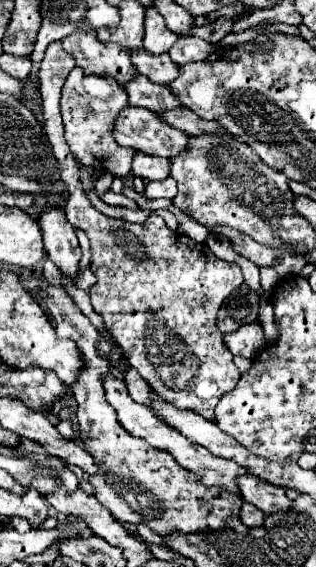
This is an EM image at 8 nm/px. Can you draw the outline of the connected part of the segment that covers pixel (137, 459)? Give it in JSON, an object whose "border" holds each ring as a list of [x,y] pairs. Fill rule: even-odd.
{"border":[[[47,280],[39,286],[39,296],[43,298],[49,314],[55,318],[55,332],[59,338],[69,338],[77,344],[79,354],[83,356],[83,368],[71,386],[77,400],[77,430],[85,442],[85,450],[101,466],[97,476],[91,476],[89,482],[95,488],[95,498],[111,510],[111,514],[123,524],[145,524],[159,536],[169,536],[173,530],[181,534],[201,534],[209,536],[215,532],[229,530],[227,520],[239,518],[239,508],[243,500],[237,494],[227,494],[219,488],[207,488],[191,474],[177,464],[177,460],[141,438],[131,436],[117,420],[115,408],[107,402],[103,394],[103,374],[109,370],[109,360],[99,354],[97,340],[99,332],[93,328],[89,318],[81,314],[71,296],[63,286],[53,286]]]}

